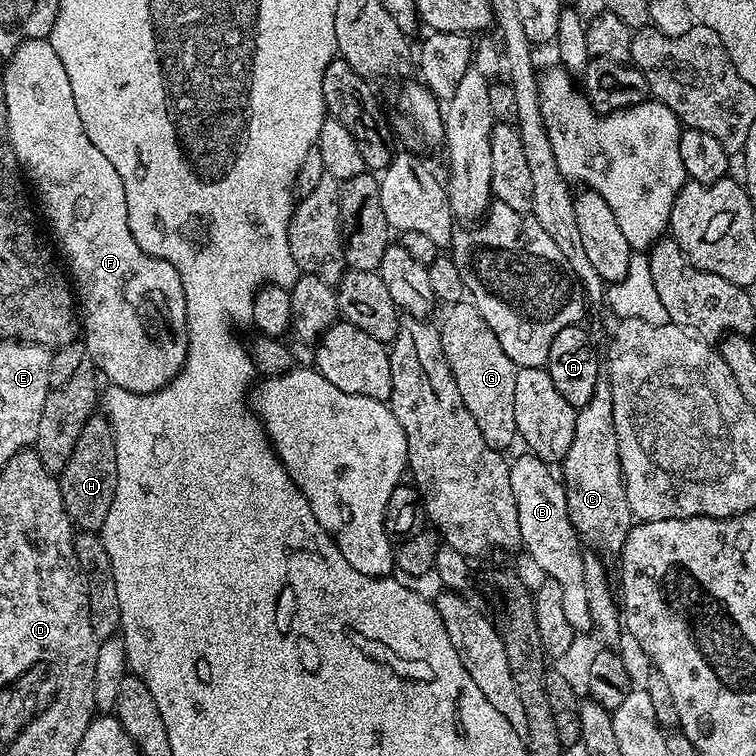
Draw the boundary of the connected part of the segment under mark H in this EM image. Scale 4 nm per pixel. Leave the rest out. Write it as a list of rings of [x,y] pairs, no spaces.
[[[94,414],[82,426],[82,434],[78,434],[78,442],[74,446],[74,454],[70,462],[59,473],[62,502],[66,506],[68,516],[75,527],[81,531],[98,532],[110,514],[110,502],[114,502],[114,486],[116,485],[116,439],[112,433],[112,423],[103,414]]]

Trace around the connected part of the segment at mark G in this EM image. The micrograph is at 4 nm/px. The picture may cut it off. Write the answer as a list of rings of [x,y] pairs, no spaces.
[[[471,302],[453,304],[445,312],[448,313],[444,316],[444,324],[439,325],[442,350],[454,374],[458,394],[462,394],[466,410],[470,410],[474,422],[478,422],[478,430],[482,430],[482,438],[486,438],[489,446],[508,450],[518,437],[514,422],[516,364],[510,362],[506,350],[502,350],[498,338],[494,338],[494,330],[486,326],[486,318],[478,314]]]

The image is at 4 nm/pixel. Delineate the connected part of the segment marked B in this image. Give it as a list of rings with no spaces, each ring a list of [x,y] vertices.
[[[525,454],[511,461],[508,473],[514,490],[514,502],[518,502],[518,526],[523,551],[532,555],[532,560],[544,571],[549,580],[562,586],[562,607],[566,619],[577,634],[593,631],[590,614],[590,594],[586,586],[584,569],[585,553],[580,552],[582,540],[571,524],[568,499],[564,493],[561,477],[538,457]]]

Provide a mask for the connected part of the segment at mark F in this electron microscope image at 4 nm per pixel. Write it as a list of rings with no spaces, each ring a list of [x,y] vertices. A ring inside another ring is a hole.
[[[51,39],[26,41],[25,44],[16,48],[11,56],[7,57],[5,64],[8,65],[4,68],[2,90],[6,94],[10,142],[14,146],[16,159],[19,160],[21,169],[26,173],[34,192],[34,187],[36,187],[35,195],[38,197],[39,207],[42,212],[42,207],[44,207],[45,214],[52,219],[53,233],[51,232],[51,235],[54,240],[54,235],[56,235],[55,243],[58,248],[58,243],[60,243],[59,251],[62,256],[62,251],[64,251],[63,259],[66,261],[66,268],[70,273],[75,295],[78,297],[78,308],[82,313],[82,343],[90,350],[90,358],[95,362],[99,375],[103,379],[105,376],[109,385],[122,390],[130,390],[134,394],[157,392],[159,388],[165,388],[184,369],[188,354],[188,319],[186,318],[186,294],[182,290],[182,278],[178,278],[178,270],[174,270],[174,266],[170,266],[170,262],[146,254],[142,250],[142,246],[138,246],[138,242],[134,242],[134,234],[130,234],[128,225],[126,190],[122,186],[122,178],[118,178],[118,170],[114,170],[114,166],[108,161],[106,154],[102,154],[102,150],[98,150],[98,146],[94,146],[94,142],[90,142],[82,118],[78,114],[78,106],[74,106],[74,89],[70,86],[70,74],[66,74],[66,66],[62,62],[62,58],[58,58],[58,50],[54,50]]]

